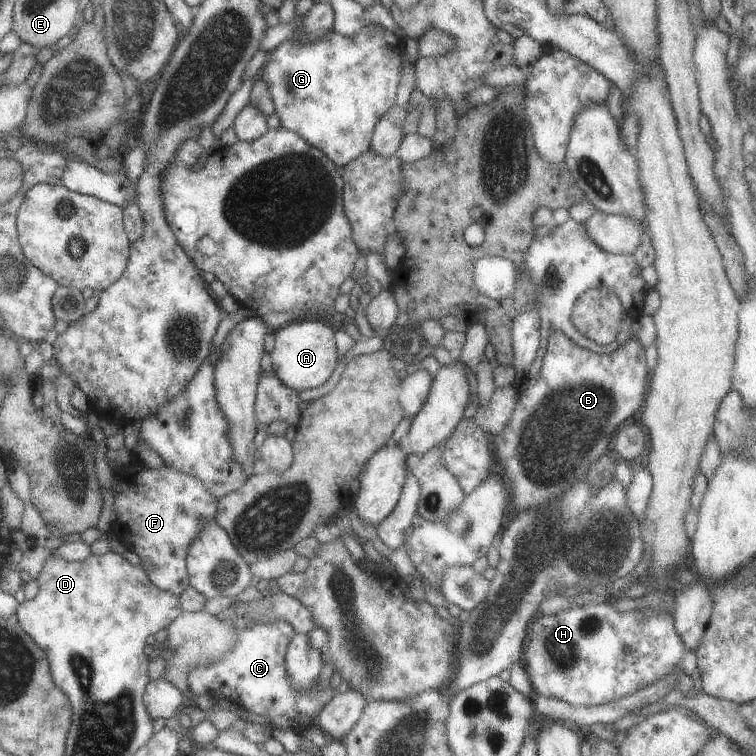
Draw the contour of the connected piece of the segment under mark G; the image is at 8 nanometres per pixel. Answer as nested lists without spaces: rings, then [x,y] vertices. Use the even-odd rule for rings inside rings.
[[[366,24],[351,36],[329,29],[319,38],[307,41],[299,39],[293,32],[291,37],[267,53],[257,77],[268,88],[279,126],[298,134],[309,146],[317,148],[335,166],[342,168],[368,150],[375,123],[394,104],[403,50],[404,41],[378,24]]]

